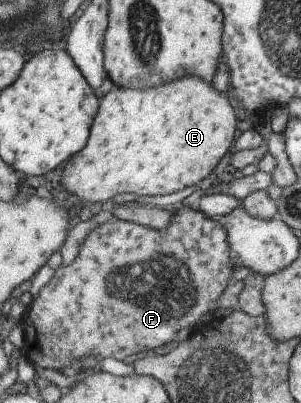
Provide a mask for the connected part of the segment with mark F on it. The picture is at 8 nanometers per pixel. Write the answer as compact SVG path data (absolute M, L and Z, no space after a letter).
M185 206L177 215L171 219L171 225L165 231L155 231L135 222L128 222L119 219L115 221L107 221L98 228L89 233L84 244L80 247L76 261L70 263L69 266L60 266L54 274L54 277L48 284L45 284L39 292L36 302L32 302L29 309L29 319L27 319L26 341L27 357L30 363L35 365L35 369L65 369L67 365L74 367L82 375L81 368L78 366L79 359L83 355L95 355L98 365L103 363L103 359L127 359L127 363L131 363L131 359L143 359L143 355L148 352L160 353L170 346L177 343L177 335L181 329L192 329L199 325L199 321L203 319L203 315L212 314L219 307L219 299L223 297L225 289L229 287L231 275L233 275L233 263L231 263L231 244L227 237L227 229L215 221L209 219L207 215L199 209L191 209Z

